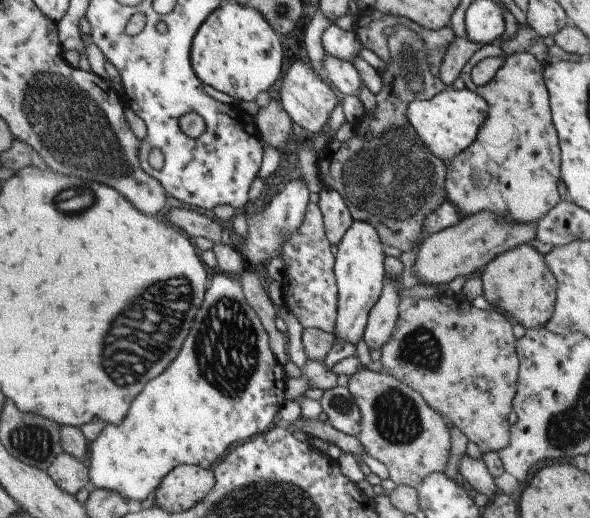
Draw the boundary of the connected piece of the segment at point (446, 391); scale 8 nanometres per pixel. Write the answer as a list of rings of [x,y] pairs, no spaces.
[[[462,293],[453,296],[413,298],[406,296],[401,302],[399,322],[387,344],[380,349],[383,370],[401,382],[416,388],[441,416],[459,428],[482,453],[499,452],[509,444],[507,414],[511,412],[516,391],[519,361],[515,354],[513,323],[500,312],[471,308]]]

